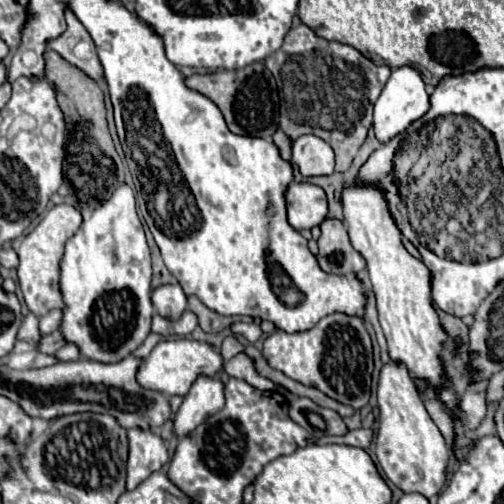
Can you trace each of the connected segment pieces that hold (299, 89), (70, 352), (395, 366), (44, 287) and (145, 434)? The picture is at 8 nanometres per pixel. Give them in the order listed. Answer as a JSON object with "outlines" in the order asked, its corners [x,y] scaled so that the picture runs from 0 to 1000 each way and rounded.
{"outlines":[[[[609,50],[581,54],[558,101],[530,113],[554,177],[558,256],[585,280],[597,268],[629,268],[665,300],[665,339],[688,339],[740,244],[740,208],[776,145],[768,129],[744,129],[704,93],[629,73]]],[[[125,685],[125,688],[121,688],[117,696],[109,696],[105,704],[109,704],[113,716],[149,716],[149,712],[161,708],[161,704],[157,704],[157,692],[153,692],[149,685]]],[[[772,720],[756,732],[752,768],[752,859],[748,859],[748,911],[760,927],[768,950],[792,966],[800,978],[831,978],[847,990],[871,982],[887,958],[891,927],[891,887],[859,831],[851,827],[823,760],[815,756],[808,732],[792,720]]],[[[109,407],[85,431],[85,438],[58,466],[50,466],[42,490],[34,496],[42,518],[34,530],[38,569],[46,577],[58,617],[69,621],[73,629],[85,629],[97,617],[125,609],[125,597],[117,597],[117,518],[125,510],[129,478],[145,470],[157,450],[161,450],[161,423],[149,411]]],[[[276,847],[256,851],[256,919],[252,919],[252,974],[284,958],[300,938],[319,935],[335,919],[323,871]]]]}

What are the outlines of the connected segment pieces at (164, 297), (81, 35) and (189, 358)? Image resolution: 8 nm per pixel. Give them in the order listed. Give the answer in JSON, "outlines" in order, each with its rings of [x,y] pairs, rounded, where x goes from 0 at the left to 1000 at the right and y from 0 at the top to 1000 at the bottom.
{"outlines":[[[[319,565],[312,573],[304,573],[300,581],[300,597],[304,609],[312,613],[315,625],[323,629],[355,629],[355,621],[363,621],[371,613],[371,589],[359,573],[359,565]]],[[[129,18],[129,38],[133,38],[133,62],[117,77],[101,81],[97,97],[113,101],[141,129],[169,141],[181,157],[196,161],[204,153],[204,137],[181,69],[141,18]]],[[[327,673],[312,681],[312,688],[300,696],[300,704],[284,716],[272,756],[288,772],[315,776],[323,784],[359,784],[367,788],[387,760],[391,748],[427,748],[442,732],[442,708],[438,700],[403,677],[375,677],[375,673]]]]}

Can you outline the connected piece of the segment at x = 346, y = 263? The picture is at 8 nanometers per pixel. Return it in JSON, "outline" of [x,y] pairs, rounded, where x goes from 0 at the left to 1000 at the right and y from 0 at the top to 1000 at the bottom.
{"outline":[[[673,435],[637,442],[629,518],[641,538],[669,546],[704,546],[724,530],[720,506],[700,494],[688,450]]]}

